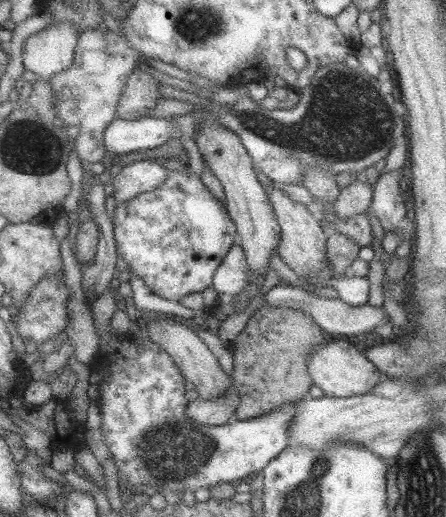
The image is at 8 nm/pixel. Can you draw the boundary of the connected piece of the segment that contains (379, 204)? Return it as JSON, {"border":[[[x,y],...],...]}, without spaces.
{"border":[[[400,170],[380,173],[374,183],[369,210],[378,219],[383,231],[398,231],[398,223],[404,217],[405,196],[401,195],[399,181]]]}

